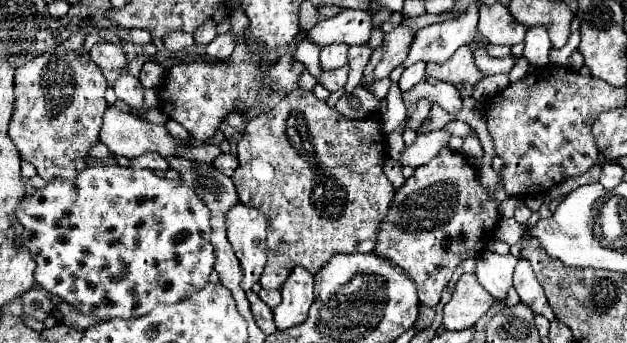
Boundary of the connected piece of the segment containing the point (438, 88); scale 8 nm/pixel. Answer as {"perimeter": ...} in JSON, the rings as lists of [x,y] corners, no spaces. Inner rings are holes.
{"perimeter":[[[423,78],[417,84],[417,88],[403,94],[403,104],[405,104],[407,112],[411,112],[413,106],[417,104],[417,100],[423,98],[423,96],[433,100],[435,104],[439,104],[449,114],[457,114],[461,110],[461,104],[463,104],[463,100],[459,98],[459,92],[457,92],[457,88],[453,84],[433,80],[433,78]]]}

